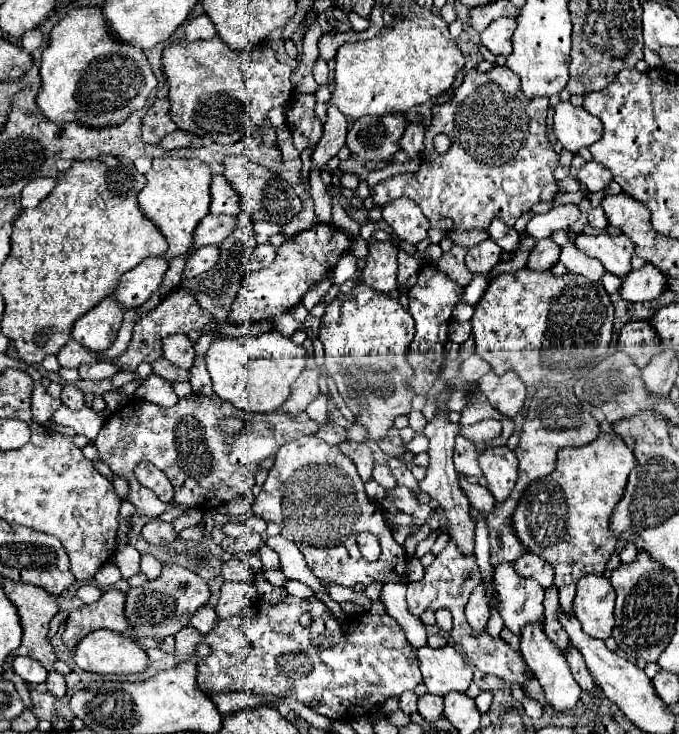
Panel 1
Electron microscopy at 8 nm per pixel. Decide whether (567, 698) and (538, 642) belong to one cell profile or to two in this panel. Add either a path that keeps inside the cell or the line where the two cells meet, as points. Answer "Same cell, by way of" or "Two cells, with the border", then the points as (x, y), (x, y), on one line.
Same cell, by way of (558, 670)

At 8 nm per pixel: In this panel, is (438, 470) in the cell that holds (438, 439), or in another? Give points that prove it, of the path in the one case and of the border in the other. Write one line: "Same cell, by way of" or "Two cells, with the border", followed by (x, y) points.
Same cell, by way of (438, 455)

